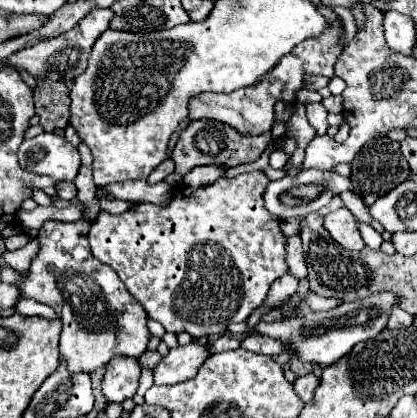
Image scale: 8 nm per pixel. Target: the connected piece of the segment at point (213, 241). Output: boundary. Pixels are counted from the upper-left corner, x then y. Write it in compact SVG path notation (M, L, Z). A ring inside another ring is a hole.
M248 172L248 174L240 174L236 178L220 178L216 180L214 184L208 184L204 188L188 188L184 184L176 186L174 188L174 196L172 196L172 202L164 208L156 206L156 204L134 204L130 206L126 212L122 214L110 214L110 212L100 212L98 218L92 222L92 228L90 228L90 234L88 234L88 240L90 240L90 248L92 248L92 254L104 262L106 266L110 266L120 278L122 282L126 284L126 288L130 290L130 294L144 306L146 314L154 320L158 320L168 332L188 332L192 334L194 338L198 336L216 336L216 334L224 334L228 330L228 324L232 322L244 322L266 298L268 294L268 288L274 280L278 280L280 276L284 276L288 272L288 264L286 264L286 236L280 232L278 228L278 220L276 216L272 216L266 208L264 208L264 200L262 200L262 194L264 194L264 188L270 180L262 174L262 172Z

